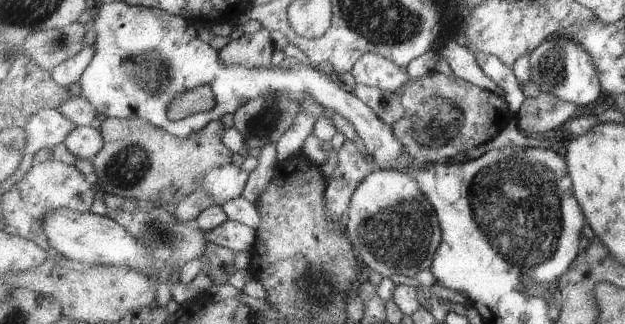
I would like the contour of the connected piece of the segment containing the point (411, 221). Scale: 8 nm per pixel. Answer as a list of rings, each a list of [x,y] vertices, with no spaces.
[[[395,169],[377,170],[360,183],[354,191],[345,224],[348,238],[364,266],[376,270],[382,277],[403,275],[414,278],[417,272],[430,269],[442,245],[442,227],[430,199],[422,191],[417,179]]]

